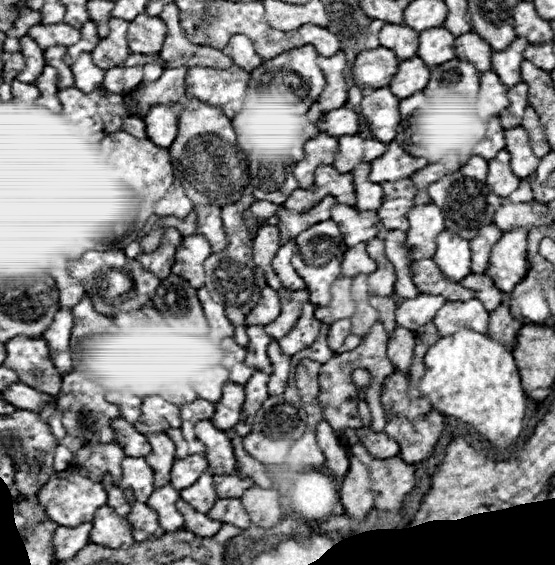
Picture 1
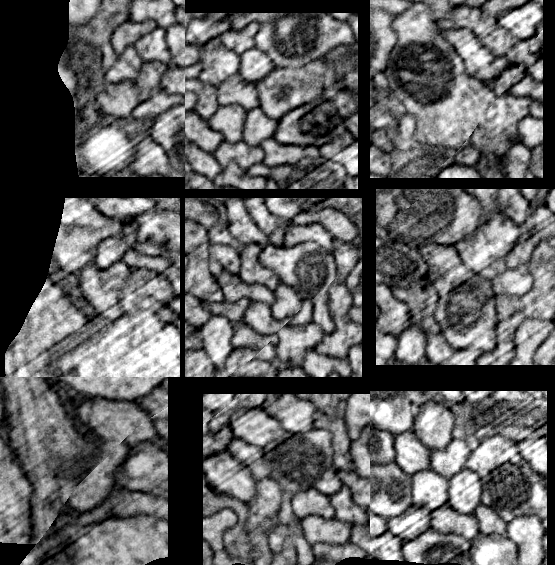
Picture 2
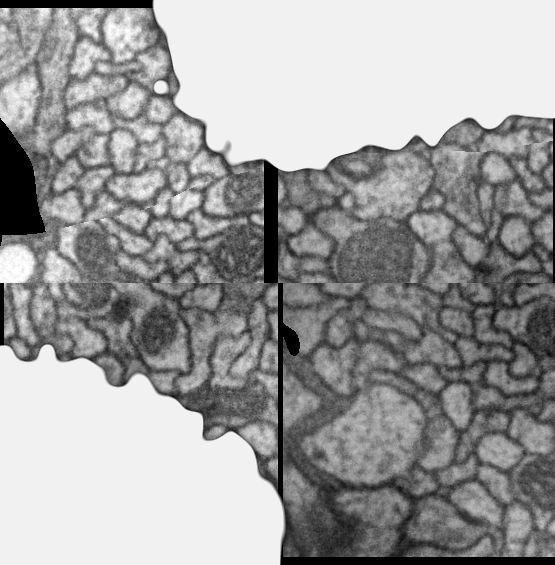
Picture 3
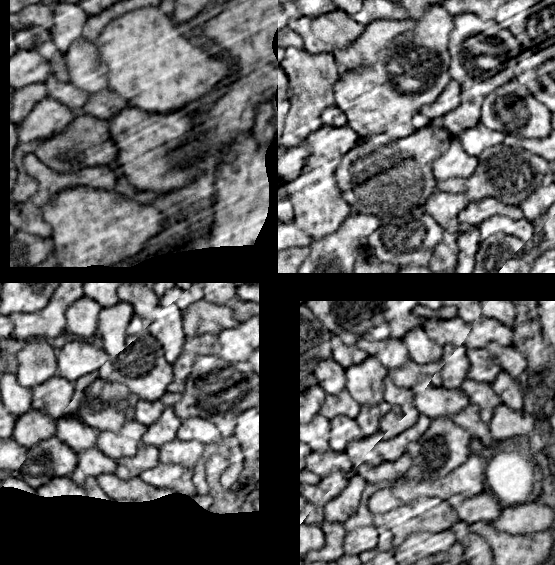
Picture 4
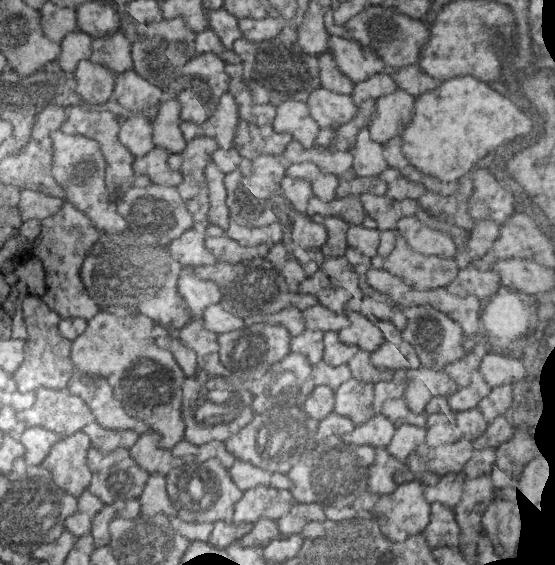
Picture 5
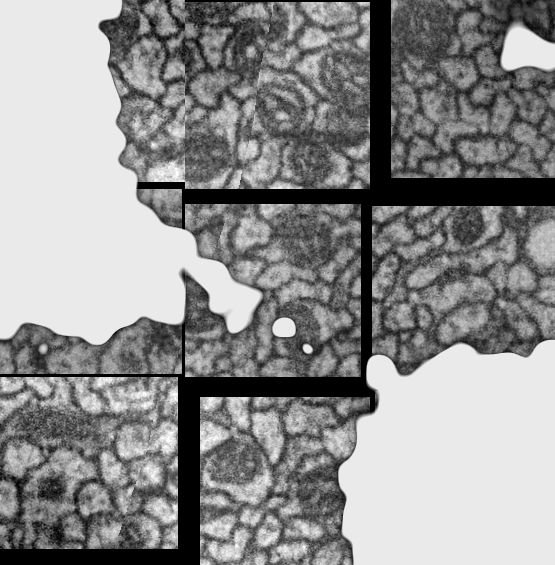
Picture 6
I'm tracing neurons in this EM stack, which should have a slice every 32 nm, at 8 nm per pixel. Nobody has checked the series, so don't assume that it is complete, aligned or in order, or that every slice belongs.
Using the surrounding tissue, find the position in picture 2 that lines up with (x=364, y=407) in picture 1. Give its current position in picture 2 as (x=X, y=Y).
(x=152, y=252)

